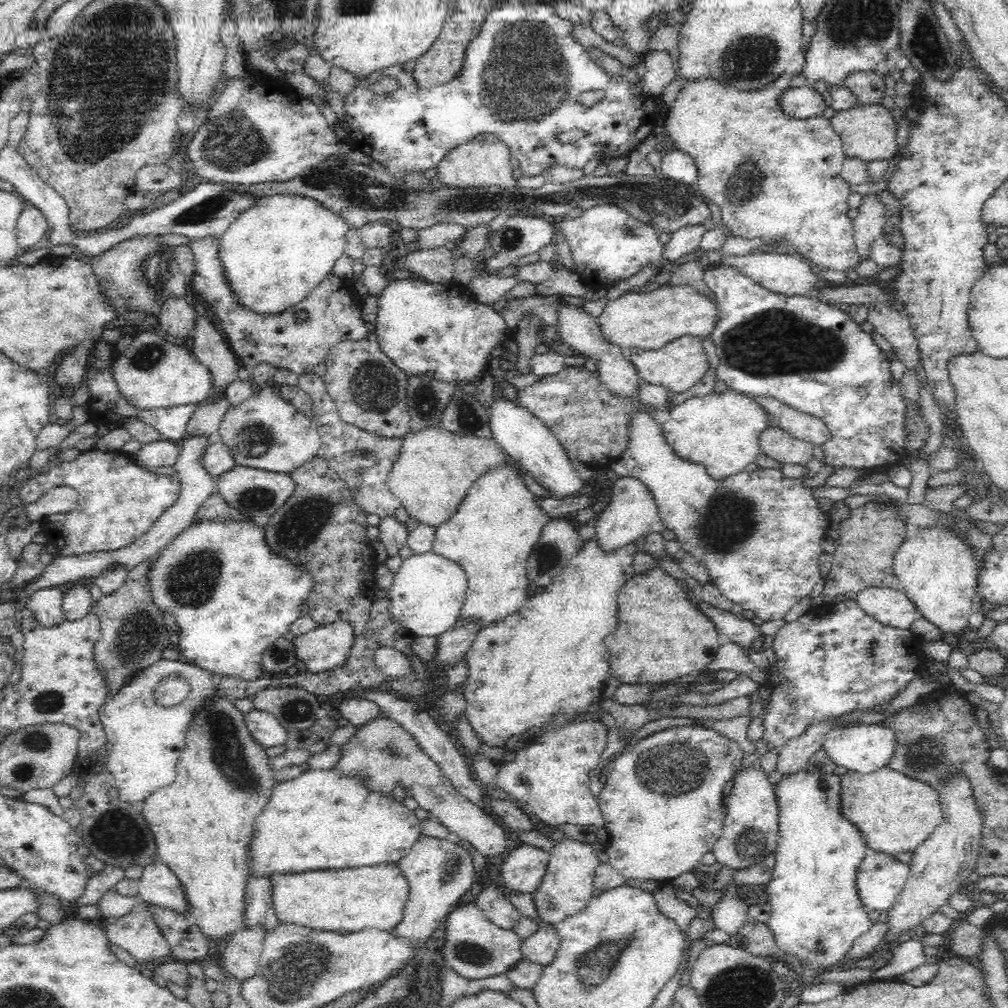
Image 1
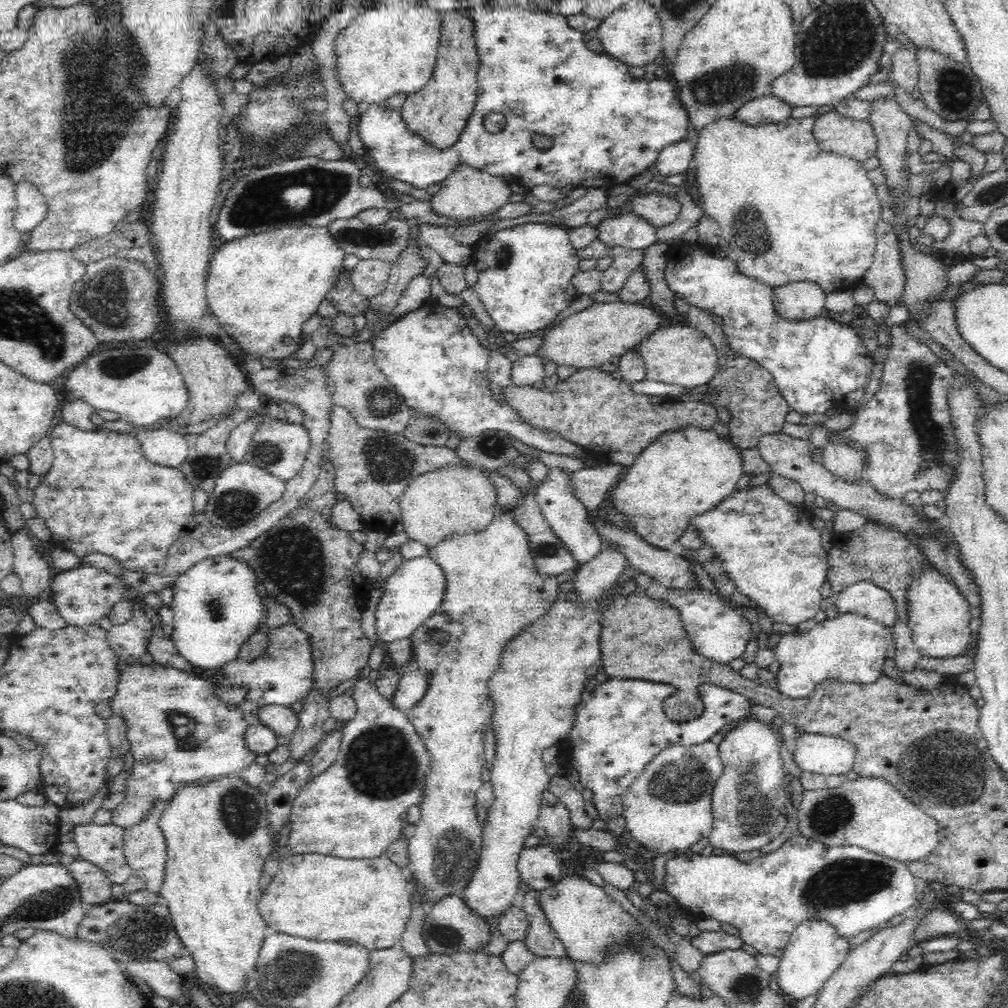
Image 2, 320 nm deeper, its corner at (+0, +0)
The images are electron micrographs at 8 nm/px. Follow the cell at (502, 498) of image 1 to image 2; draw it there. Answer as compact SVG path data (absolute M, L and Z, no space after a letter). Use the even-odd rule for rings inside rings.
M500 509L495 512L493 519L479 531L474 531L472 534L450 534L446 538L442 539L434 548L429 548L429 556L436 562L444 572L446 576L446 592L438 608L438 611L429 619L418 627L410 636L410 641L414 645L414 656L408 668L425 668L429 672L433 673L429 690L424 694L424 698L418 701L415 706L406 713L406 717L413 722L416 727L417 733L422 735L422 739L426 743L426 747L430 753L432 753L432 768L430 768L428 780L426 780L426 792L424 794L424 800L420 802L421 820L416 826L413 836L409 839L408 854L409 861L404 867L405 877L410 882L410 889L417 894L418 901L421 904L426 904L430 907L434 906L436 902L440 902L442 898L450 895L464 895L466 886L470 884L474 872L478 868L478 860L480 860L480 854L482 852L482 828L476 821L476 812L474 812L473 804L476 803L475 794L480 788L483 781L480 778L482 767L484 766L485 754L482 742L482 733L486 729L491 730L490 713L492 710L492 703L487 695L486 684L490 680L490 676L494 674L494 668L499 660L499 654L501 648L515 635L518 631L526 625L529 625L532 620L540 618L542 614L546 614L548 608L555 604L559 596L559 587L557 578L554 576L542 576L535 568L534 557L532 557L531 549L529 548L529 539L527 533L514 519L512 510Z

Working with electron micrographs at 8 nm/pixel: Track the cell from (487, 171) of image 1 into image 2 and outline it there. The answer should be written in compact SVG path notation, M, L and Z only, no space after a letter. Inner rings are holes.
M458 163L441 182L442 188L431 197L431 210L453 219L476 218L509 204L512 194L510 182L485 170L478 170L466 163Z

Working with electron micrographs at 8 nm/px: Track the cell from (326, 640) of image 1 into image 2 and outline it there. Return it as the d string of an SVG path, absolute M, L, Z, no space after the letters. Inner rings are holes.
M294 623L274 628L267 634L270 646L268 646L266 656L262 656L254 662L242 662L239 658L228 662L220 668L223 679L218 679L218 686L228 689L249 686L245 700L254 702L258 707L269 704L290 707L298 700L304 702L305 695L314 686L310 635Z

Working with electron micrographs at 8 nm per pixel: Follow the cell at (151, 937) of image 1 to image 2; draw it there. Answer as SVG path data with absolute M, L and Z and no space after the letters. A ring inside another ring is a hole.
M129 960L123 964L124 970L130 976L139 976L154 994L163 996L174 1003L182 1003L181 975L179 975L168 963L158 960Z

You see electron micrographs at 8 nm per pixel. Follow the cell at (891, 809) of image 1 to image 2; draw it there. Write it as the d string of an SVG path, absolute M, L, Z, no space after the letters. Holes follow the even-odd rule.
M859 777L854 781L844 781L838 788L804 791L798 812L800 834L826 845L861 846L870 852L886 858L894 858L903 863L926 858L927 854L938 846L938 822L931 818L926 810L910 802L901 790L894 788L882 778Z

